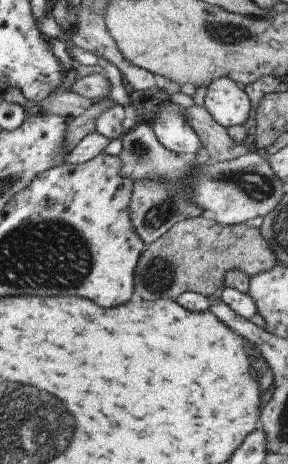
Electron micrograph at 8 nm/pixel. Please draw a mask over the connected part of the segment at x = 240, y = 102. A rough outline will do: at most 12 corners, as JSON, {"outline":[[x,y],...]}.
{"outline":[[233,79],[207,88],[204,106],[224,127],[248,118],[248,96]]}

